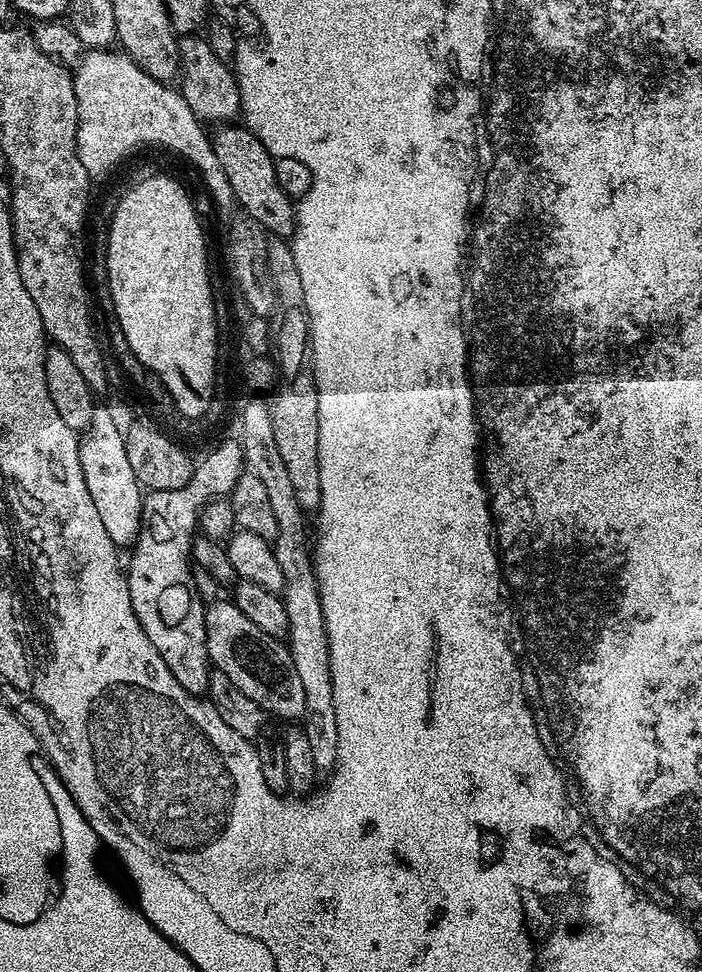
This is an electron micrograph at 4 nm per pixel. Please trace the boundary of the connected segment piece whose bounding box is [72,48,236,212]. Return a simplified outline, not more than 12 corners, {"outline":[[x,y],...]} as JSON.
{"outline":[[123,50],[74,65],[78,162],[96,181],[153,144],[234,208],[209,133]]}

